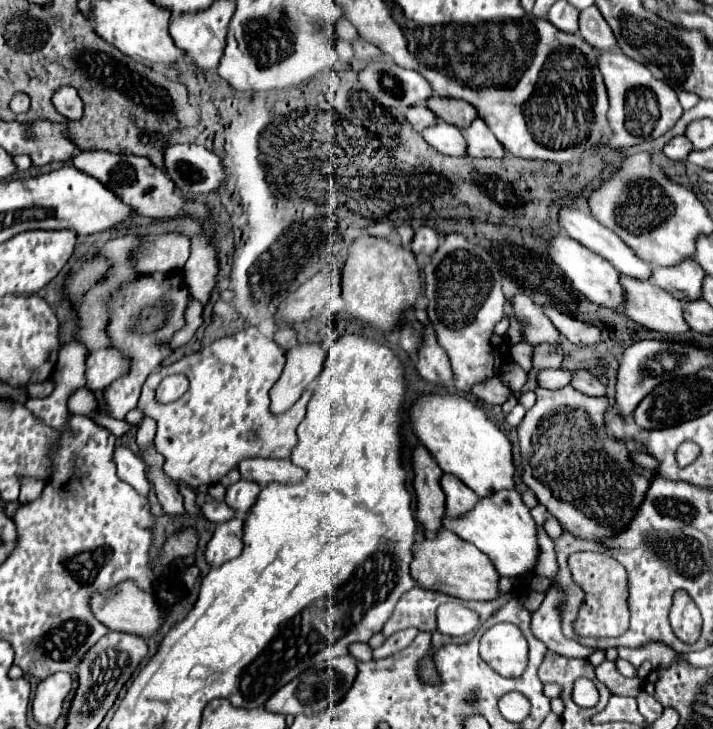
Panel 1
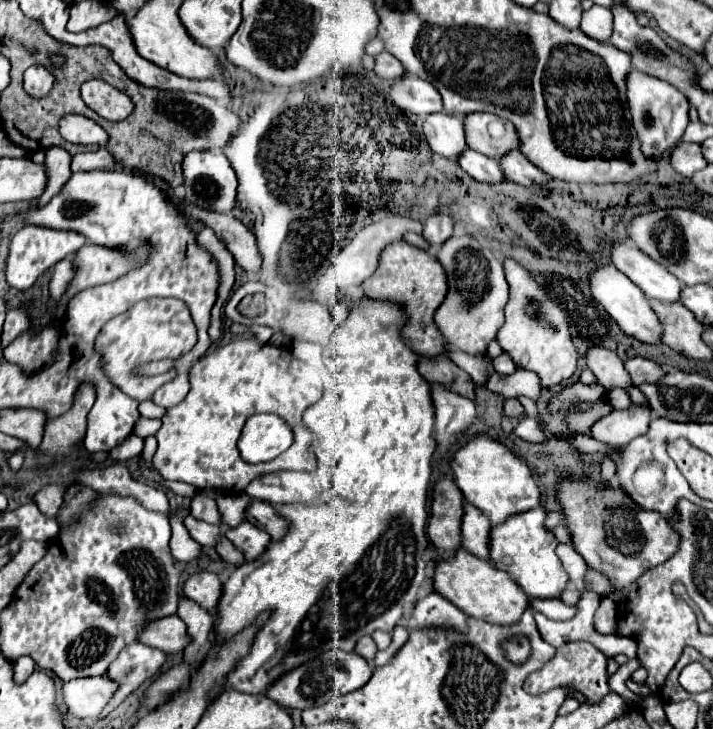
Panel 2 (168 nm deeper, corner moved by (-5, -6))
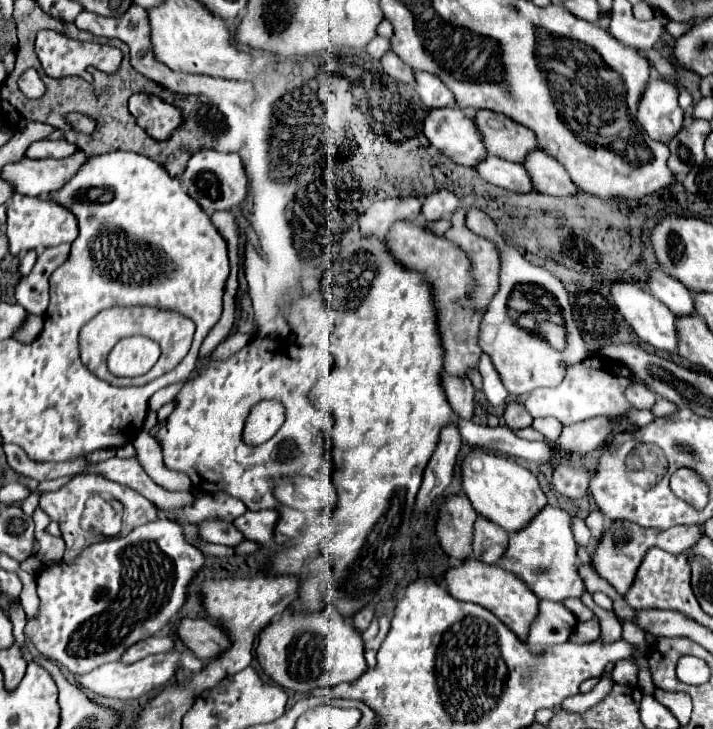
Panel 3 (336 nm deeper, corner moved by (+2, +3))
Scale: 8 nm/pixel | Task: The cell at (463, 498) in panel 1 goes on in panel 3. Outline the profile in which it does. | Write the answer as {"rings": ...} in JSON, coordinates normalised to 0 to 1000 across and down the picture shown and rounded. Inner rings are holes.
{"rings":[[[669,708],[663,719],[663,757],[661,765],[683,771],[683,774],[697,774],[703,760],[711,752],[711,738],[714,733],[691,719],[689,713]]]}

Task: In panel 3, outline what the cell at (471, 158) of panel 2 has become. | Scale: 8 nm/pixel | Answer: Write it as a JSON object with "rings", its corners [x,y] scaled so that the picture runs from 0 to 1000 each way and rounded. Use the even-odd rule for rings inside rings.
{"rings":[[[683,214],[683,219],[677,219],[677,225],[666,225],[669,239],[703,258],[719,261],[719,263],[745,263],[745,247],[736,236],[736,230],[731,225],[697,217],[697,214]]]}

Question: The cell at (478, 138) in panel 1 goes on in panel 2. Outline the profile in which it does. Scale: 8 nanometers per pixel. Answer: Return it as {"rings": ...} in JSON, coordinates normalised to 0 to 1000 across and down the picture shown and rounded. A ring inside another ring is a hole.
{"rings":[[[729,207],[715,210],[715,215],[704,215],[701,226],[704,226],[704,235],[710,237],[710,243],[715,243],[715,248],[729,251],[735,257],[766,254],[774,248],[771,240],[766,240],[760,232],[746,226]]]}

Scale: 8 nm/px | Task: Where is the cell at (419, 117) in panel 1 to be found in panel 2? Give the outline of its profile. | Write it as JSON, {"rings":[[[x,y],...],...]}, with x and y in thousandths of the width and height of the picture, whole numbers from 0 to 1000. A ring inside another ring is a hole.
{"rings":[[[606,155],[595,166],[595,185],[603,204],[620,215],[640,218],[645,210],[654,207],[651,169],[645,160]]]}

